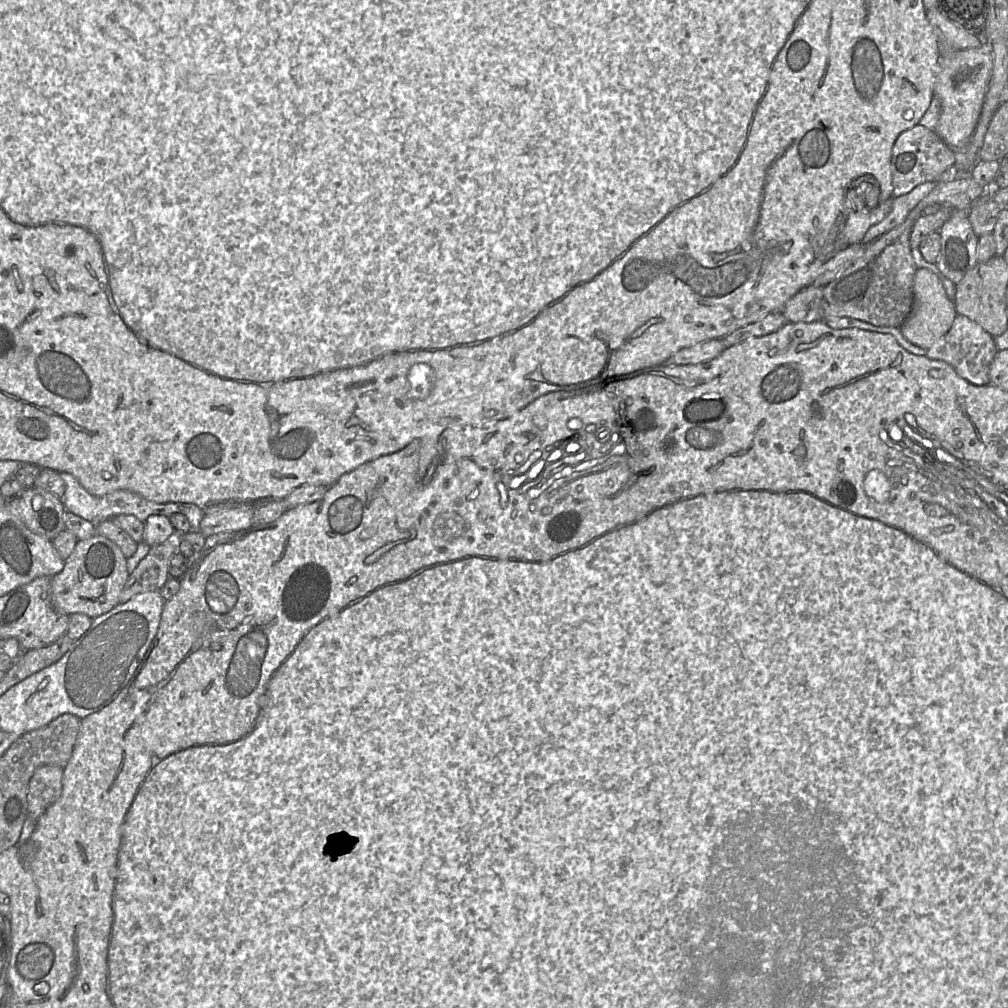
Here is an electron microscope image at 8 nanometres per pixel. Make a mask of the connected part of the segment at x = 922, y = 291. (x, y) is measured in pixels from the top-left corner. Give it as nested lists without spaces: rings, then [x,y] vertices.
[[[918,268],[914,277],[913,307],[899,327],[902,335],[909,342],[927,350],[948,332],[957,314],[954,303],[947,296],[940,278],[926,268]]]

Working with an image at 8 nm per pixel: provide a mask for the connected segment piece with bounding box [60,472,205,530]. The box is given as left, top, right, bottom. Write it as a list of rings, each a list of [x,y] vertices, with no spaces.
[[[62,472],[60,473],[60,475],[65,482],[65,492],[63,494],[63,497],[61,497],[65,510],[93,524],[97,524],[103,519],[112,519],[113,517],[118,515],[133,515],[138,520],[145,523],[146,519],[151,515],[162,515],[169,518],[174,513],[182,513],[188,518],[191,530],[198,530],[200,522],[205,514],[204,509],[198,507],[193,503],[156,503],[127,490],[116,490],[104,496],[94,496],[86,491],[73,475],[67,472]]]

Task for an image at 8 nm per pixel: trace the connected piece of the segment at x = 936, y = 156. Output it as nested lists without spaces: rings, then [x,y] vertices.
[[[915,125],[902,132],[896,139],[891,154],[893,197],[902,196],[925,182],[940,181],[943,173],[956,164],[956,150],[948,146],[935,131]]]

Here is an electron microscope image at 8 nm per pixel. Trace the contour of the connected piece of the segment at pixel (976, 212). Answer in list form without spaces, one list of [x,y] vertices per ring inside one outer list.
[[[988,191],[971,203],[967,209],[967,216],[977,237],[993,233],[1002,208],[1003,206],[995,202]]]

